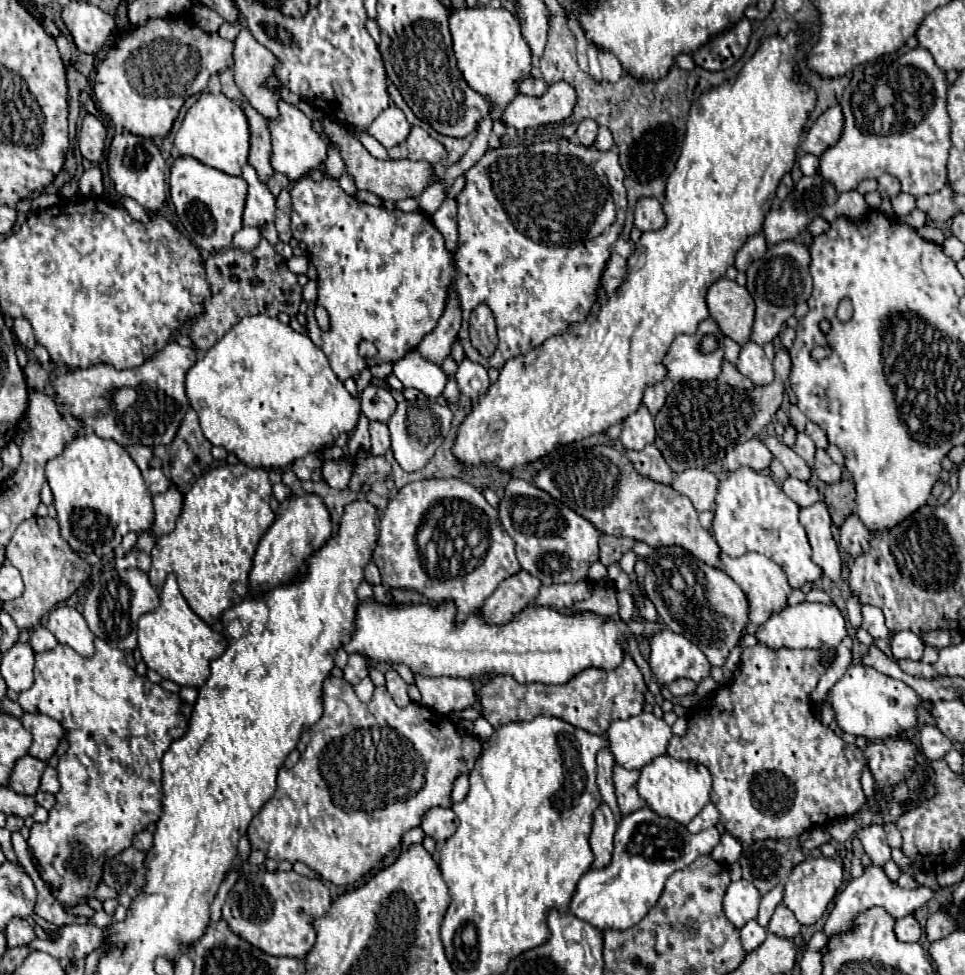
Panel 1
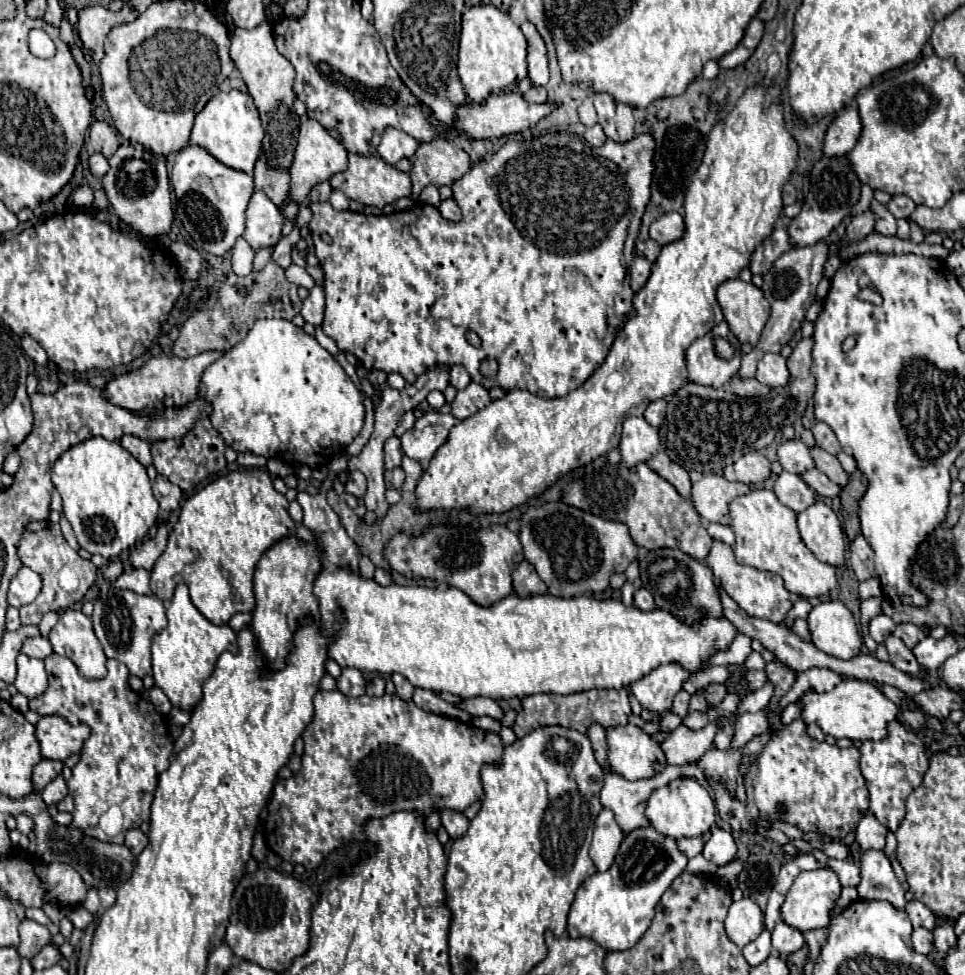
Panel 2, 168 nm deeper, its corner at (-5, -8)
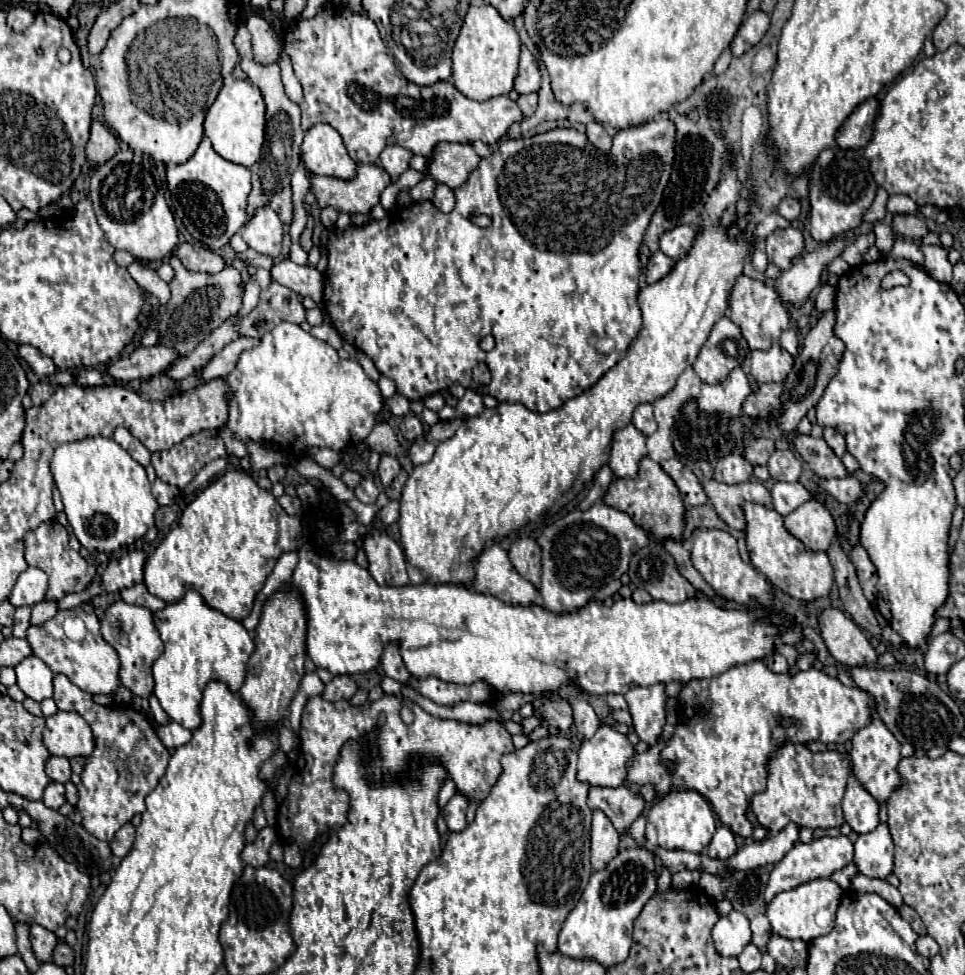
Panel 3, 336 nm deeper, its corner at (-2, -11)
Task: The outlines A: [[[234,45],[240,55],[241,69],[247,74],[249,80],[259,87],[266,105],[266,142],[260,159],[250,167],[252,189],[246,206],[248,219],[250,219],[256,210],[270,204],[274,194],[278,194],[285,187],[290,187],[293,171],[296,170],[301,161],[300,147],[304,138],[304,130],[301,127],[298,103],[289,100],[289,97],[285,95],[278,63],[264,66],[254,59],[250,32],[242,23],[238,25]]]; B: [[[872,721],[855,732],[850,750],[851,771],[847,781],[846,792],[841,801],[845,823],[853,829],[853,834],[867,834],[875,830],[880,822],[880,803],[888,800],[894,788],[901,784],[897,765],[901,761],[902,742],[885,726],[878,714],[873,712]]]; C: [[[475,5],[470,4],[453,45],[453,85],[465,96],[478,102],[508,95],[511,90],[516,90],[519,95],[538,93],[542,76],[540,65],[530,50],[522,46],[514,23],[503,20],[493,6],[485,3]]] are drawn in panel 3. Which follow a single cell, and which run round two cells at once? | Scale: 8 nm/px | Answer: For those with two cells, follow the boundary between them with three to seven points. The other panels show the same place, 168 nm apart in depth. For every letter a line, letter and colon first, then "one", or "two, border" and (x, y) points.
A: one
B: two, border (851, 769), (862, 786), (879, 803)
C: two, border (522, 46), (519, 50), (519, 60), (513, 81), (514, 89)

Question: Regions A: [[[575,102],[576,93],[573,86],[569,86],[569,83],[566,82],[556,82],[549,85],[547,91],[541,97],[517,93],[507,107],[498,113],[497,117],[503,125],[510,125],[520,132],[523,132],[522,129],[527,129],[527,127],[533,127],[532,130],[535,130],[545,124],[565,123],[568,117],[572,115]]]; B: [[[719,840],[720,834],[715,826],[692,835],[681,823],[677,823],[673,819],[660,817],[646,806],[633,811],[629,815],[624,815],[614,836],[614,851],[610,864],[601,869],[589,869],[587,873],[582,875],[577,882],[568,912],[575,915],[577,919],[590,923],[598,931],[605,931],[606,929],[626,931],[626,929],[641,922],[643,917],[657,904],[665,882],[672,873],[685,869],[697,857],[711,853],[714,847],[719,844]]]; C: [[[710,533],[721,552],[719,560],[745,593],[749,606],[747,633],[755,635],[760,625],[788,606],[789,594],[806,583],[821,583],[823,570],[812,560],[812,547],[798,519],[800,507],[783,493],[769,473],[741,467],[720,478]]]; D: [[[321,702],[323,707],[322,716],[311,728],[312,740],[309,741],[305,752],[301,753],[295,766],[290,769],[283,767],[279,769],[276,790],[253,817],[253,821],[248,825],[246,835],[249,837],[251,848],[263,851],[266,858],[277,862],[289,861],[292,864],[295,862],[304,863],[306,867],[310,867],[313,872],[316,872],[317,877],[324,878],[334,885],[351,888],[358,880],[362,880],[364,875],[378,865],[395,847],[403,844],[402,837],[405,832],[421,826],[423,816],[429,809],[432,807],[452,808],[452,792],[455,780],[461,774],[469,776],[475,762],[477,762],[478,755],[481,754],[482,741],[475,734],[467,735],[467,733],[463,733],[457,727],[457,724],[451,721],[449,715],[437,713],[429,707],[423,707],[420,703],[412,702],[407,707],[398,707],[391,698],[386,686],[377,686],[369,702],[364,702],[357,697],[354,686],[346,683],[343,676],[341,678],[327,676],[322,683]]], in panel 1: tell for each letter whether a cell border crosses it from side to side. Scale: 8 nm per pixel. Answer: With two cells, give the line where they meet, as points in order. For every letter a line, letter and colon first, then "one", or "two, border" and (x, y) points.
A: one
B: one
C: two, border (721, 552), (733, 557), (749, 551), (764, 554), (782, 570), (793, 590)
D: one

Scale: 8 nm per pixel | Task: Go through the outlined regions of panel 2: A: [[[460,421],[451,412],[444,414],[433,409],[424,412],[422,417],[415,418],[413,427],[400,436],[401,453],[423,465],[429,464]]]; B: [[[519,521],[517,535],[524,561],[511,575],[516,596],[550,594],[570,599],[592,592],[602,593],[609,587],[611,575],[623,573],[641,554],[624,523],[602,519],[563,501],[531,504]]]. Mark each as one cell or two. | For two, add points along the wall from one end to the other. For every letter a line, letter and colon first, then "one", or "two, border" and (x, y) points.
A: one
B: two, border (524, 560), (533, 567), (539, 578), (547, 586), (549, 593)

